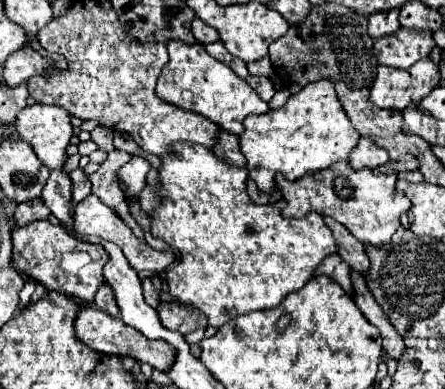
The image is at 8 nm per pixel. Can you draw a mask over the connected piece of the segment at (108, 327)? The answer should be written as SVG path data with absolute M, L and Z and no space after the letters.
M81 305L79 307L79 313L75 317L75 333L87 347L91 347L99 353L127 355L127 357L133 357L141 363L149 363L151 367L161 369L161 371L167 371L167 367L175 359L175 349L171 345L167 345L163 339L155 339L155 341L147 339L139 331L135 331L133 327L127 327L121 319L113 319L105 311L101 311L93 305Z

